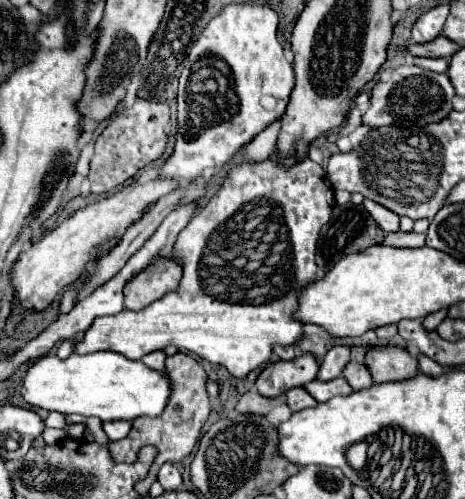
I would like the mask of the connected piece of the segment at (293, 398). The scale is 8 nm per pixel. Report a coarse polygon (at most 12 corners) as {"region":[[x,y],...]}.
{"region":[[293,388],[287,404],[293,412],[313,408],[317,400],[305,388]]}

